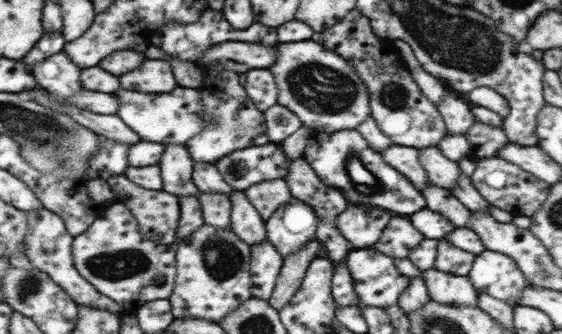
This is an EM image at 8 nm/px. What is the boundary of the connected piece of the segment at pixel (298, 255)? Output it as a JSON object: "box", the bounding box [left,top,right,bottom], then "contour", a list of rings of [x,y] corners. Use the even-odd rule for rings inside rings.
{"box":[267,240,323,310],"contour":[[[317,240],[306,242],[297,252],[283,259],[284,265],[275,281],[275,286],[267,301],[274,309],[282,310],[299,290],[310,262],[322,254],[323,245]]]}

